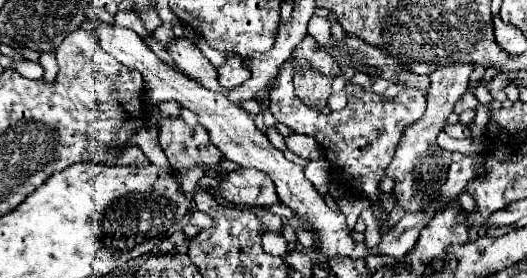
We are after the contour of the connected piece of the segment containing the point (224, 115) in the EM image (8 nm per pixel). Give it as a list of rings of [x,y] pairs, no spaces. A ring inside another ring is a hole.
[[[100,20],[92,22],[92,26],[94,26],[94,30],[96,30],[98,38],[100,38],[100,44],[102,44],[104,52],[108,52],[116,60],[120,60],[124,66],[134,68],[134,70],[138,70],[142,74],[144,84],[146,84],[144,90],[146,90],[148,98],[154,100],[154,104],[160,104],[160,102],[166,102],[166,100],[176,100],[180,106],[192,110],[198,116],[198,122],[208,130],[212,144],[224,154],[226,160],[232,160],[232,162],[236,162],[236,164],[240,164],[244,168],[262,170],[262,172],[272,176],[272,180],[276,184],[276,190],[278,190],[278,196],[280,196],[280,202],[290,206],[292,212],[300,218],[300,222],[304,222],[304,218],[308,218],[312,222],[314,236],[320,238],[318,252],[324,256],[322,262],[326,262],[330,256],[336,256],[336,254],[350,256],[350,258],[366,258],[368,254],[390,254],[390,256],[402,258],[416,244],[420,228],[424,228],[424,224],[428,224],[428,220],[432,220],[432,216],[436,216],[436,212],[440,212],[440,208],[444,208],[444,204],[448,204],[448,200],[454,200],[458,194],[462,194],[466,184],[468,184],[468,180],[472,180],[472,178],[482,174],[482,160],[478,156],[466,156],[464,160],[450,164],[448,178],[446,178],[446,182],[442,186],[442,192],[440,192],[440,200],[436,200],[436,204],[430,204],[428,208],[424,208],[424,212],[408,212],[396,224],[396,228],[392,228],[390,232],[386,232],[382,236],[380,246],[370,250],[362,242],[356,244],[350,238],[350,230],[344,224],[344,214],[332,212],[324,204],[324,198],[316,192],[312,182],[304,176],[304,170],[300,166],[288,162],[284,158],[284,154],[270,144],[270,140],[254,126],[254,120],[248,116],[248,112],[244,108],[232,104],[224,94],[204,88],[204,86],[192,80],[190,76],[186,76],[184,72],[180,72],[176,68],[170,68],[170,64],[162,62],[134,30],[118,28],[116,24],[100,22]]]

